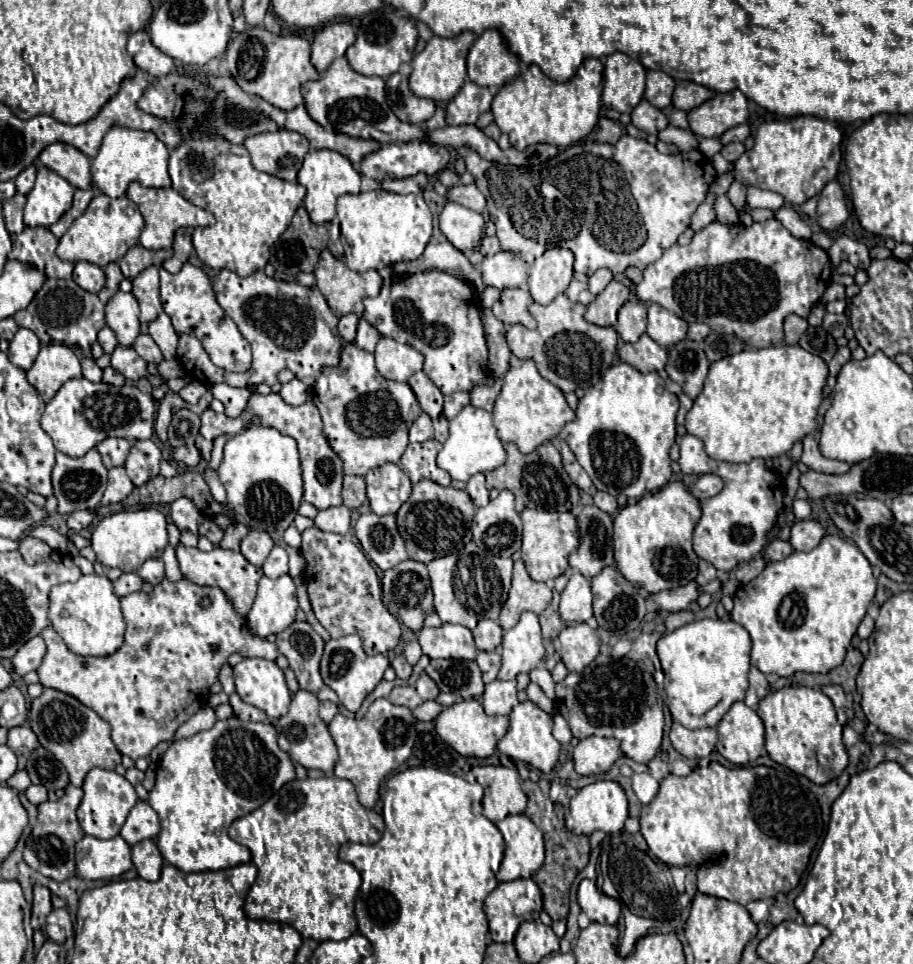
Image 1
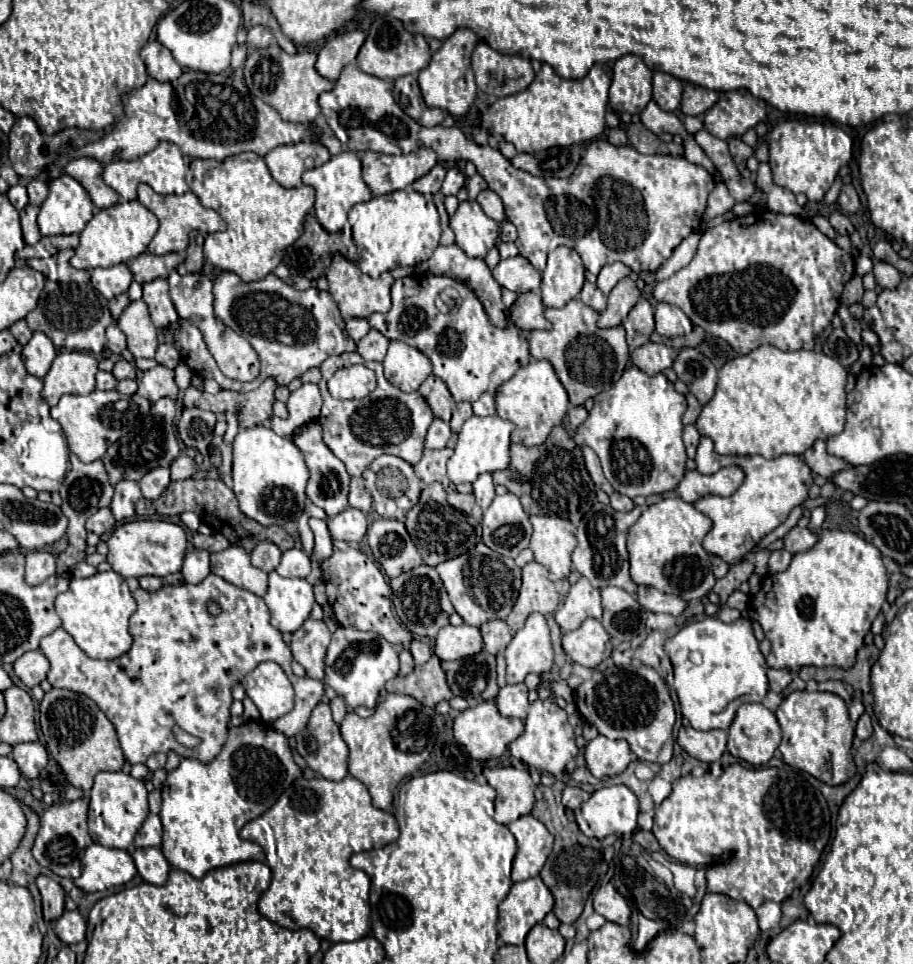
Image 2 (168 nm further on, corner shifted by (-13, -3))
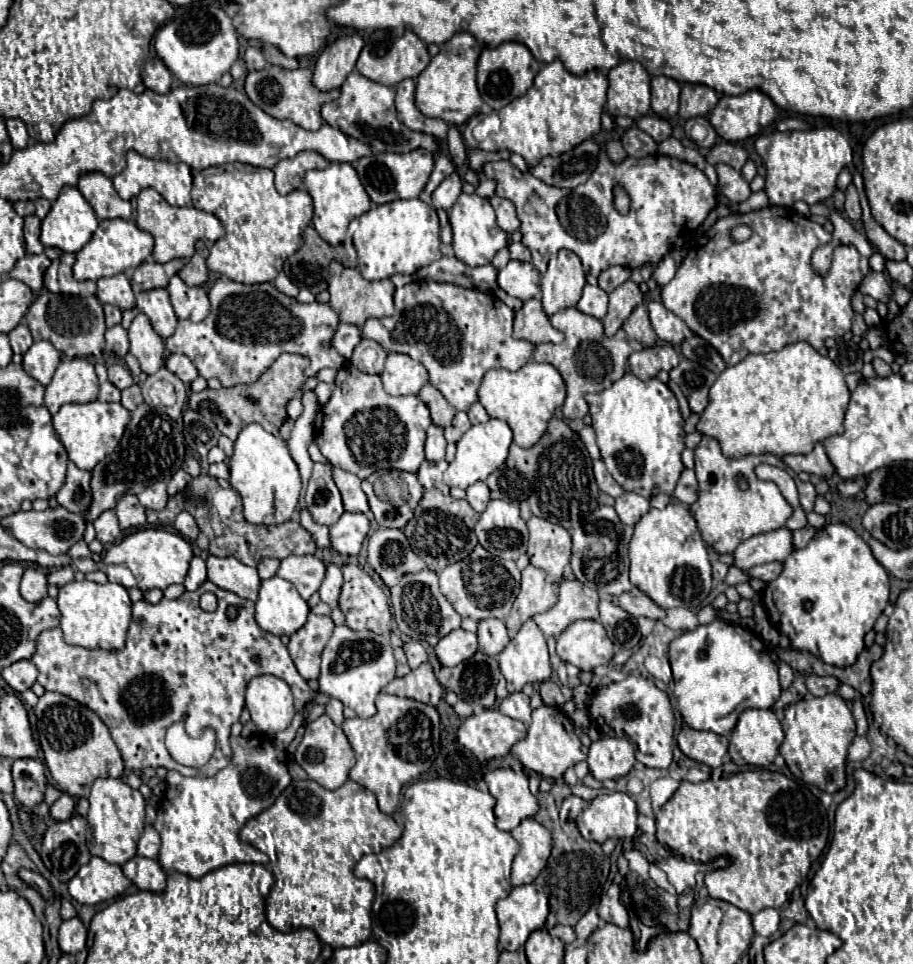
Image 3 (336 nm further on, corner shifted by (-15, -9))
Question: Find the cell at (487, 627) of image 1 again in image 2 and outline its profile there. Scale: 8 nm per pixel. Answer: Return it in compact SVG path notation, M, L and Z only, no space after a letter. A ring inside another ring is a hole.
M489 620L481 626L481 634L483 634L483 642L485 642L485 650L491 654L503 652L509 644L509 640L513 638L509 626L505 624L505 620Z

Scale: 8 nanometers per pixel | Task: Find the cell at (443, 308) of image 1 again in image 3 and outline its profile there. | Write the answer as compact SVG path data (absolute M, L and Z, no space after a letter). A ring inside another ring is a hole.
M415 280L395 292L395 316L369 318L361 326L361 338L379 342L387 352L407 354L413 360L421 362L429 372L431 386L435 386L455 410L469 410L469 406L477 400L477 388L487 370L505 368L513 372L531 360L535 346L527 340L515 340L511 336L511 330L513 310L499 302L495 296L455 284Z

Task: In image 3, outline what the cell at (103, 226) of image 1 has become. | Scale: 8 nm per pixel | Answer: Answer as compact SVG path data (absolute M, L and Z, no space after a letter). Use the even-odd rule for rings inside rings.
M121 218L101 220L93 238L77 252L77 262L73 264L73 274L75 274L75 280L81 280L81 282L83 280L97 282L99 278L115 276L115 274L121 274L123 270L143 264L151 256L151 252L153 252L151 234L139 230L133 220L121 220Z

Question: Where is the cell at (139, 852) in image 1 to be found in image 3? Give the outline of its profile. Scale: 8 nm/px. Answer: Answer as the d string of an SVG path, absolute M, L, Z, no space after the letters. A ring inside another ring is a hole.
M135 856L123 866L123 874L139 888L151 892L165 890L165 872L157 860Z

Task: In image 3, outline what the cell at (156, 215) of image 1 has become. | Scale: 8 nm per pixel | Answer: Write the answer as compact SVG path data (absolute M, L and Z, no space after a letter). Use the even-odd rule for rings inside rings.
M145 188L145 190L139 192L139 196L137 196L135 224L141 230L147 230L153 236L153 240L155 240L153 258L159 264L169 262L173 258L191 258L197 240L211 240L211 242L215 242L215 240L219 240L219 238L225 236L225 230L223 230L221 222L213 214L201 212L201 210L193 208L193 206L185 206L185 208L171 206L153 188Z

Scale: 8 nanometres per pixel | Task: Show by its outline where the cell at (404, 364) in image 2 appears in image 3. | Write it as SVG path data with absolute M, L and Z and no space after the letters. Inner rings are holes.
M389 354L385 370L381 372L383 388L391 396L419 394L421 386L429 382L427 368L421 362L411 360L407 354Z

